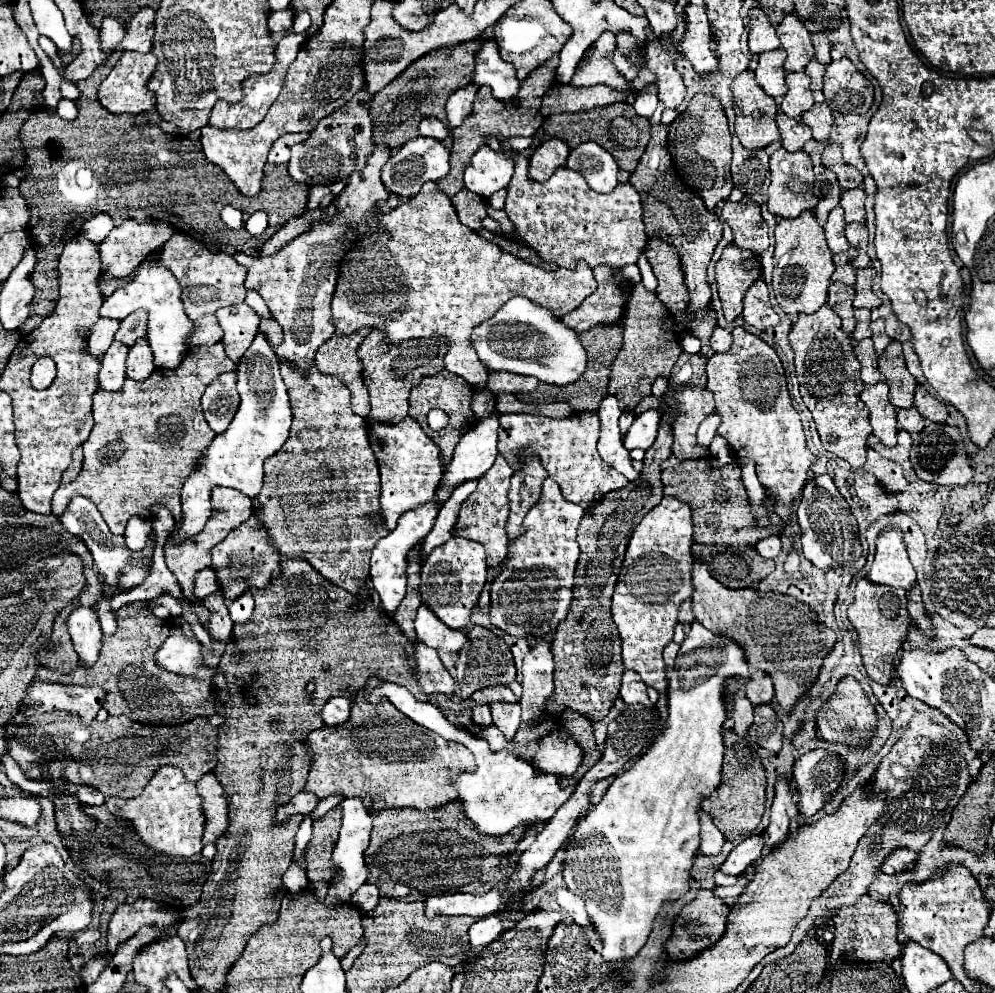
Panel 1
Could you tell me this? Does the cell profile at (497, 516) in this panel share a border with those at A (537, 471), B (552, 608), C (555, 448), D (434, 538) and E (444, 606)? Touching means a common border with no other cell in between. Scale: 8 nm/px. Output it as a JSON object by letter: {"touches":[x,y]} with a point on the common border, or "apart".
{"A":{"touches":[509,507]},"B":{"touches":[507,550]},"C":{"touches":[507,460]},"D":{"touches":[460,506]},"E":{"touches":[477,542]}}

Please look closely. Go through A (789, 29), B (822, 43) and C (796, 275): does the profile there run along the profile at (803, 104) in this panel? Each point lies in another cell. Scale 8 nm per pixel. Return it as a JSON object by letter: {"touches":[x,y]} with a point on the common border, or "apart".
{"A":{"touches":[794,71]},"B":"apart","C":"apart"}

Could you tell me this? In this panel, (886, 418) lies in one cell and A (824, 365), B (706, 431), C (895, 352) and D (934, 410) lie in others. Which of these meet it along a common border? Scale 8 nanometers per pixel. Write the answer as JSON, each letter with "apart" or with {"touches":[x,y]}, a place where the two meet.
{"A":{"touches":[866,407]},"B":"apart","C":{"touches":[888,392]},"D":"apart"}

